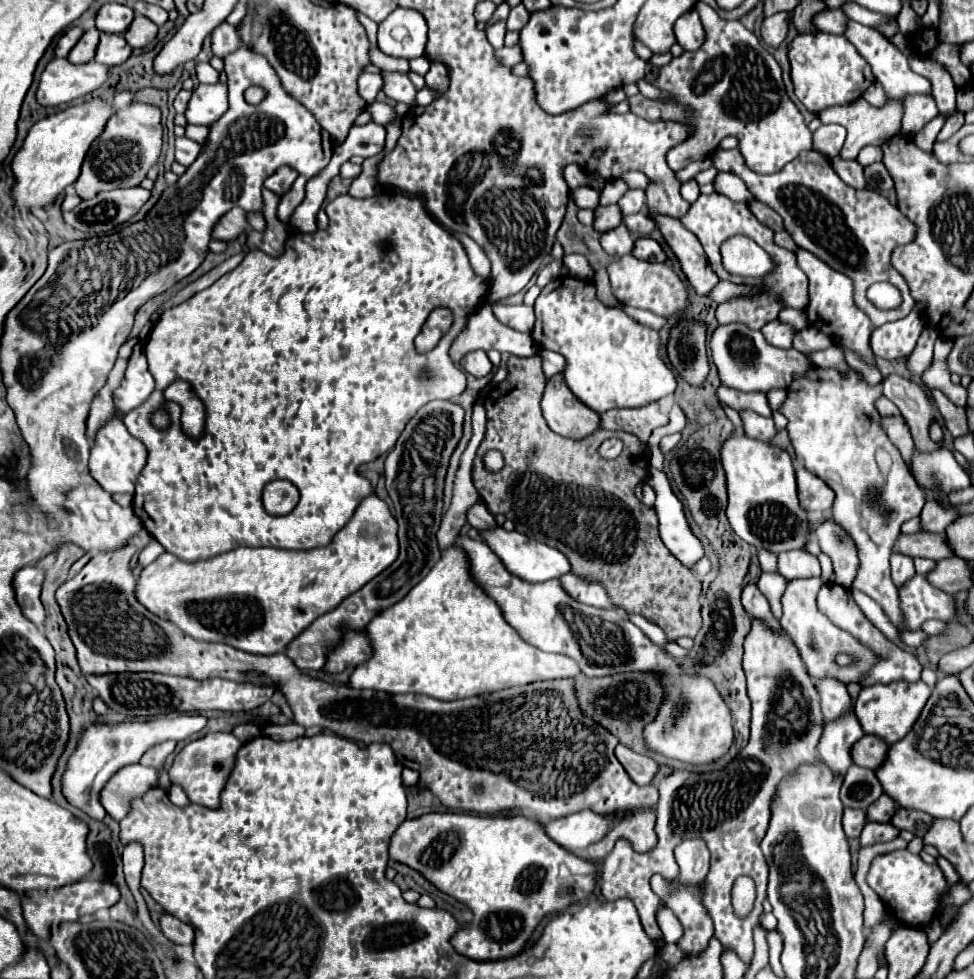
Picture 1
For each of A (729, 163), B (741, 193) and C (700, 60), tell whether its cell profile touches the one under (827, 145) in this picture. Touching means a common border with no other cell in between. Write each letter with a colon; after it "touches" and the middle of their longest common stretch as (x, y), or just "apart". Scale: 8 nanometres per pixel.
A: touches (822, 154)
B: apart
C: touches (812, 140)

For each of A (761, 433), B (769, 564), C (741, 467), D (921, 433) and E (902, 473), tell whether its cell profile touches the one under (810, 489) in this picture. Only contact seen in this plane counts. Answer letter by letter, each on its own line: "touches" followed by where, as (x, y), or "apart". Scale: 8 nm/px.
A: apart
B: apart
C: touches (797, 492)
D: apart
E: touches (821, 480)

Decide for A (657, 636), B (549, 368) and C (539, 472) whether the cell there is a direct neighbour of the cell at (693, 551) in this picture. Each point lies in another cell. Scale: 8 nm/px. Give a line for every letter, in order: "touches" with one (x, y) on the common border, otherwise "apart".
A: apart
B: apart
C: touches (665, 545)

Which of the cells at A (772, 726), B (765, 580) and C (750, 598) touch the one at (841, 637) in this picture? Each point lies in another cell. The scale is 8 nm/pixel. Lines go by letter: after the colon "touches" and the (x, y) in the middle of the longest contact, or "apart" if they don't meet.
A: touches (799, 655)
B: touches (780, 600)
C: touches (780, 624)

